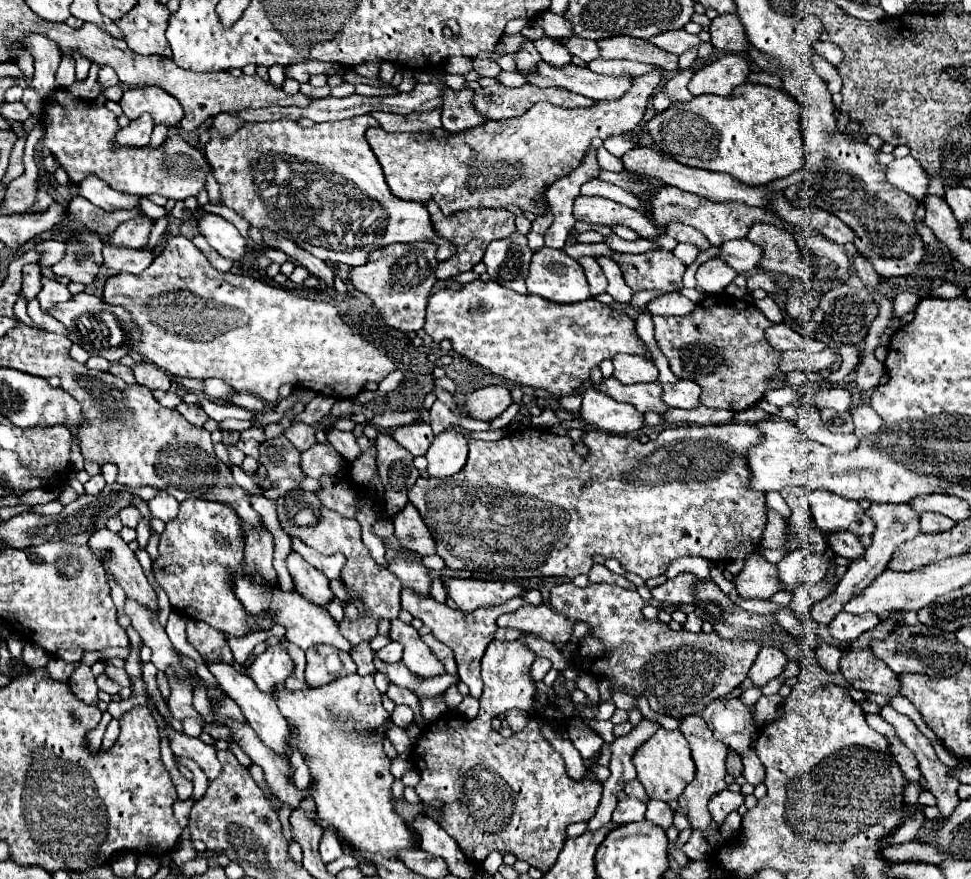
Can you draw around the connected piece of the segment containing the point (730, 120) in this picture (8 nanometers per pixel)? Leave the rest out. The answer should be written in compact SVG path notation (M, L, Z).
M741 83L727 97L701 95L693 97L693 101L685 105L671 105L665 113L655 115L647 123L647 129L653 137L653 145L661 149L665 155L673 157L675 161L689 167L729 173L739 181L745 181L745 185L755 187L787 177L805 165L805 145L801 137L799 113L801 113L801 103L791 95L787 95L783 89L755 85L755 83Z

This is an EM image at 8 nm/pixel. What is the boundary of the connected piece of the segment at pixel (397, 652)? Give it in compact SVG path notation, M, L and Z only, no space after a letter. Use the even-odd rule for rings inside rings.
M393 641L393 643L389 643L387 647L379 649L379 651L377 651L377 657L379 657L381 661L385 661L385 663L397 663L397 661L401 661L401 653L403 653L401 645Z

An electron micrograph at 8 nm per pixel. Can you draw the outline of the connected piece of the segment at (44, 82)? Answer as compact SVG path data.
M41 35L27 37L27 49L35 59L35 77L31 81L31 87L39 91L41 99L49 99L55 91L55 71L61 63L61 53L57 53L57 45Z

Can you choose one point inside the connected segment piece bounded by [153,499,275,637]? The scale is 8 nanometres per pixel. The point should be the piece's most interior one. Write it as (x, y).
(201, 550)

